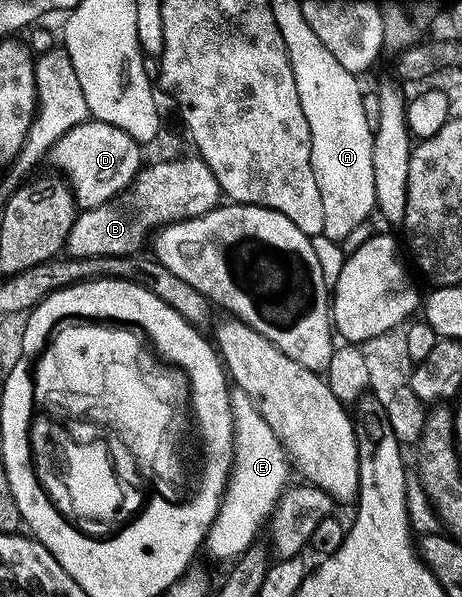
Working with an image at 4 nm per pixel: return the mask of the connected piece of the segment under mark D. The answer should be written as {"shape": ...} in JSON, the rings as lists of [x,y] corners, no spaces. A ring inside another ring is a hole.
{"shape":[[[90,121],[71,129],[67,137],[60,139],[55,146],[49,148],[47,159],[58,167],[70,187],[73,197],[81,211],[99,209],[99,205],[107,205],[115,197],[128,191],[143,170],[141,163],[142,144],[136,143],[123,129],[115,129],[115,125]]]}

